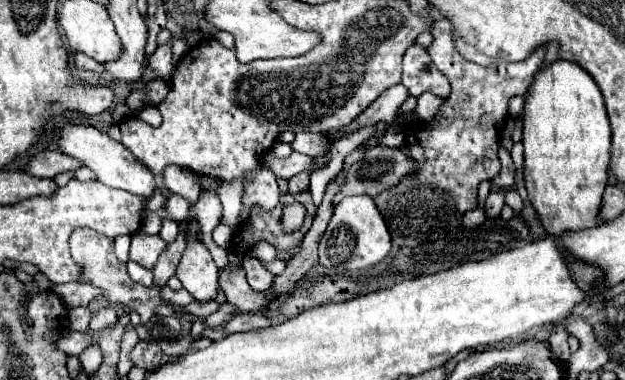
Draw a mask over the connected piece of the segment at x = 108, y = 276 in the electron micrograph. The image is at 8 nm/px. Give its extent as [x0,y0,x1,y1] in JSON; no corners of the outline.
[70,229,166,321]

